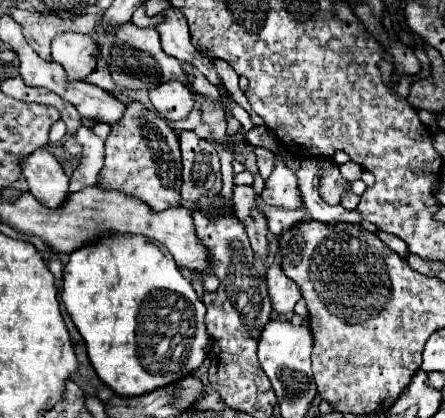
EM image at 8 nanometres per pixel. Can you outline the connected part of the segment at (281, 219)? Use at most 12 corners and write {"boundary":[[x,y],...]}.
{"boundary":[[258,198],[269,231],[279,236],[294,224],[312,220],[306,210],[272,208]]}

